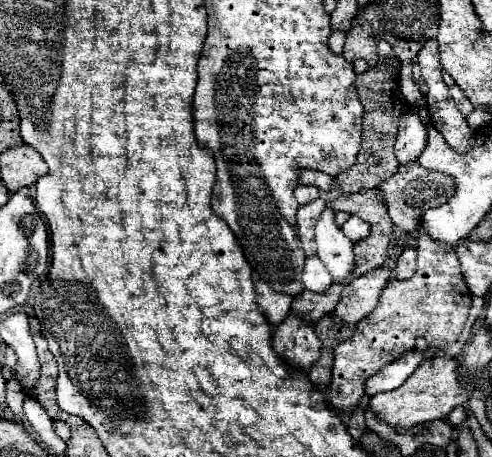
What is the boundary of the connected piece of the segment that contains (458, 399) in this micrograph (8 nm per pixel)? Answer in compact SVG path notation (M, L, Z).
M430 358L422 362L414 374L396 390L382 392L370 398L370 410L388 426L412 430L418 424L446 418L456 406L464 404L472 394L472 384L460 382L460 366L454 358Z

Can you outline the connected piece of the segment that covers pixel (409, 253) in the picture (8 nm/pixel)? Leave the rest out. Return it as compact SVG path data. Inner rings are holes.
M406 248L396 262L396 280L408 280L416 272L416 248Z

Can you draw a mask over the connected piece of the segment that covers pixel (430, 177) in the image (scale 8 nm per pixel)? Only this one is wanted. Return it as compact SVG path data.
M412 162L410 166L400 166L398 172L392 176L392 180L394 180L392 188L386 190L386 184L390 182L390 180L386 180L386 182L382 182L382 184L378 186L378 190L380 190L380 194L384 196L382 200L386 202L390 220L392 220L398 228L402 228L402 230L406 230L406 232L416 232L416 230L418 230L420 214L422 214L424 210L428 210L428 208L436 208L436 206L444 204L444 202L450 198L450 194L454 194L454 182L450 180L450 176L440 174L440 172L426 170L426 168L422 168L418 162Z

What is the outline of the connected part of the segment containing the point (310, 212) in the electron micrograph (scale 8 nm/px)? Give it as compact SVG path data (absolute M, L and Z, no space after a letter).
M322 198L300 206L298 208L298 238L302 242L302 248L306 256L316 256L316 242L314 242L314 222L318 222L322 210L326 208L326 202Z

